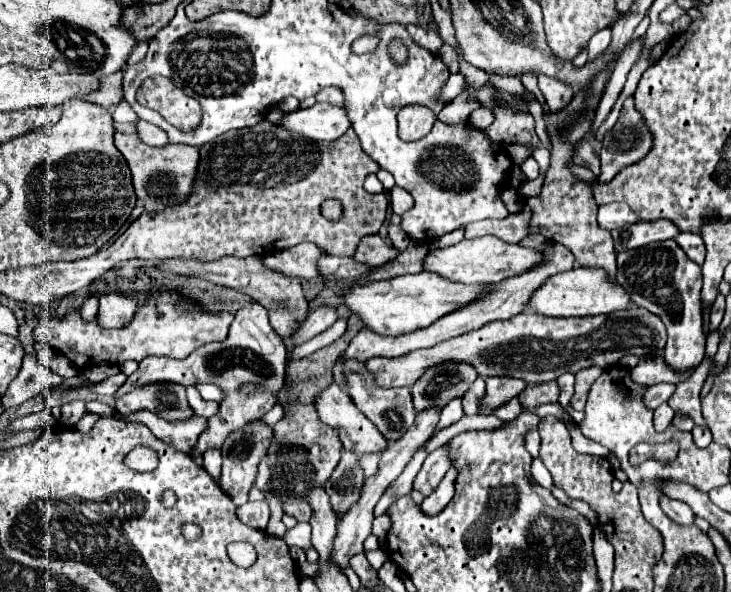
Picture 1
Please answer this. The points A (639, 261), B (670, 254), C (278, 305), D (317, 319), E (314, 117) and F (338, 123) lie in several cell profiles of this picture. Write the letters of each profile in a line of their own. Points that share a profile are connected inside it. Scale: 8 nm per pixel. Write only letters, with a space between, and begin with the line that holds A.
A B
C
D
E F

